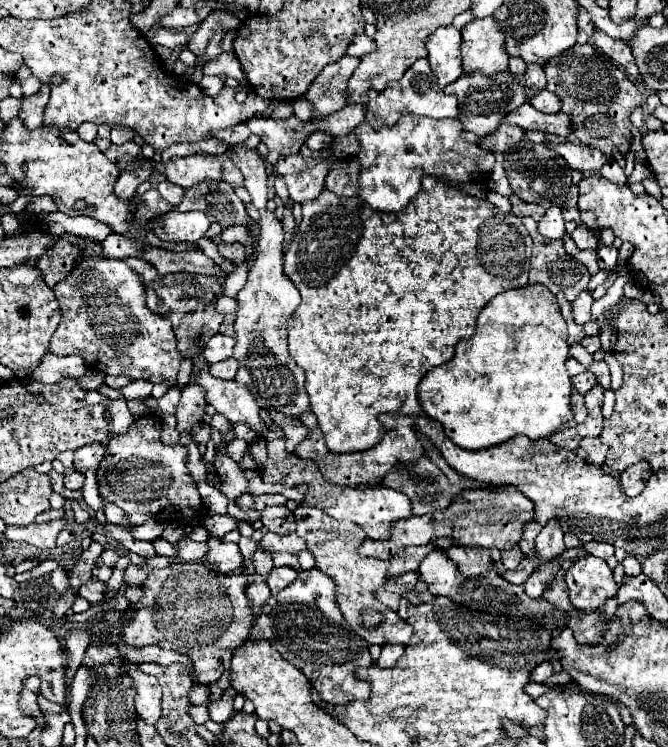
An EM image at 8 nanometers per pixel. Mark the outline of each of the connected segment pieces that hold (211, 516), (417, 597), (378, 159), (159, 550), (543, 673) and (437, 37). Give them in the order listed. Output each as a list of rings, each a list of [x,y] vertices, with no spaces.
[[[206,512],[204,522],[206,522],[206,528],[212,538],[222,538],[226,532],[238,528],[238,522],[232,516],[220,516],[214,512]]]
[[[418,578],[418,582],[414,584],[414,588],[408,590],[408,592],[404,592],[404,598],[410,604],[424,604],[424,602],[430,602],[434,596],[428,592],[428,584],[422,578]]]
[[[402,116],[392,128],[380,128],[380,130],[372,130],[366,122],[358,126],[354,134],[360,138],[362,144],[360,150],[362,172],[360,172],[360,192],[358,192],[360,200],[368,202],[374,210],[380,212],[400,212],[412,200],[412,196],[418,194],[420,178],[424,174],[432,174],[440,180],[450,180],[450,182],[470,182],[482,178],[484,170],[492,170],[494,156],[476,144],[466,142],[462,138],[462,132],[464,128],[456,118],[436,120],[426,116]]]
[[[157,539],[153,541],[153,546],[157,555],[172,557],[176,553],[176,544],[170,543],[165,539]]]
[[[540,662],[534,670],[532,670],[532,678],[534,682],[544,682],[548,676],[552,676],[552,664],[548,662]]]
[[[440,26],[428,40],[428,62],[438,78],[438,86],[446,88],[462,76],[462,56],[460,56],[460,30],[454,26]]]

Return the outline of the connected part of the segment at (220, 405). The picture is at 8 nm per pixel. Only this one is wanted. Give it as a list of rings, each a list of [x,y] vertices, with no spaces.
[[[204,366],[196,378],[200,386],[206,390],[206,402],[216,408],[218,414],[226,416],[228,422],[244,422],[248,424],[254,432],[266,434],[268,428],[260,420],[258,410],[260,406],[256,404],[254,396],[248,392],[246,386],[238,382],[228,382],[228,380],[218,380],[208,372],[208,366]]]

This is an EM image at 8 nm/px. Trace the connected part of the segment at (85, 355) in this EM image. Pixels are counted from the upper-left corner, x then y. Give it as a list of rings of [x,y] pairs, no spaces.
[[[68,236],[72,244],[82,250],[82,260],[76,264],[72,274],[54,286],[56,300],[62,310],[62,322],[52,336],[50,352],[56,356],[80,356],[90,370],[110,376],[128,376],[132,380],[148,380],[152,384],[176,386],[176,374],[182,362],[182,354],[176,348],[176,336],[168,318],[158,316],[144,306],[144,284],[140,276],[128,268],[122,260],[108,260],[102,256],[100,242],[88,238]]]

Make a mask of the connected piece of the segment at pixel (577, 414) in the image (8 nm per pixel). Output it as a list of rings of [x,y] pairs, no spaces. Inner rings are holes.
[[[572,388],[572,396],[570,396],[570,400],[572,400],[572,414],[574,414],[574,420],[570,422],[572,426],[582,424],[586,420],[586,406],[584,406],[584,400],[582,398],[584,396],[576,388]]]

